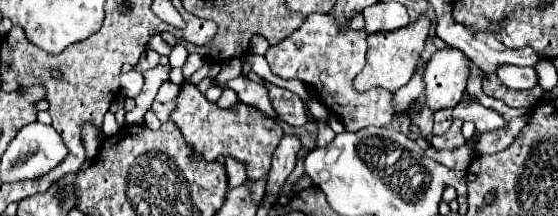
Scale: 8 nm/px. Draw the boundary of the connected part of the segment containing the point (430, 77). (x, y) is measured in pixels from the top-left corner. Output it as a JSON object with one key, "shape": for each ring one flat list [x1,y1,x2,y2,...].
{"shape":[[455,48,437,50,427,68,423,70,425,82,425,104,431,112,439,112,443,108,455,108,463,100,467,76,469,76,469,60,463,52]]}

